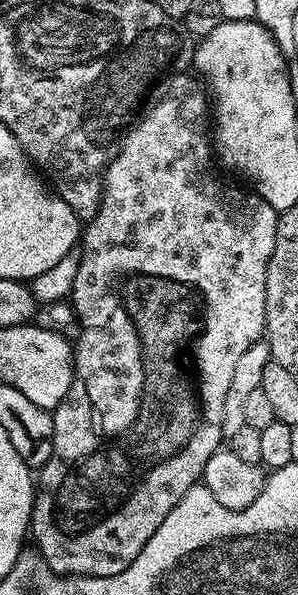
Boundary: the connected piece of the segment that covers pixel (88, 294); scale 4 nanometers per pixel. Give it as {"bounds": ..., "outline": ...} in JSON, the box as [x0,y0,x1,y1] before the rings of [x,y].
{"bounds":[31,74,279,577],"outline":[[[192,74],[172,75],[160,84],[161,92],[159,87],[153,108],[146,115],[144,112],[121,140],[117,155],[105,170],[105,187],[101,191],[99,209],[95,217],[84,224],[79,240],[81,260],[79,273],[75,273],[71,304],[81,323],[81,335],[75,340],[73,349],[73,384],[65,400],[52,412],[53,448],[51,457],[39,468],[35,479],[31,524],[32,542],[33,539],[37,542],[46,565],[50,567],[48,570],[59,576],[111,577],[115,573],[123,573],[123,569],[139,557],[151,533],[163,525],[167,513],[181,503],[182,497],[198,486],[207,461],[222,446],[223,405],[227,401],[227,389],[231,389],[235,365],[243,358],[243,353],[247,353],[251,345],[262,342],[265,335],[267,265],[275,249],[279,213],[252,190],[240,191],[217,179],[216,173],[209,168],[211,139],[205,136],[206,88]]]}

